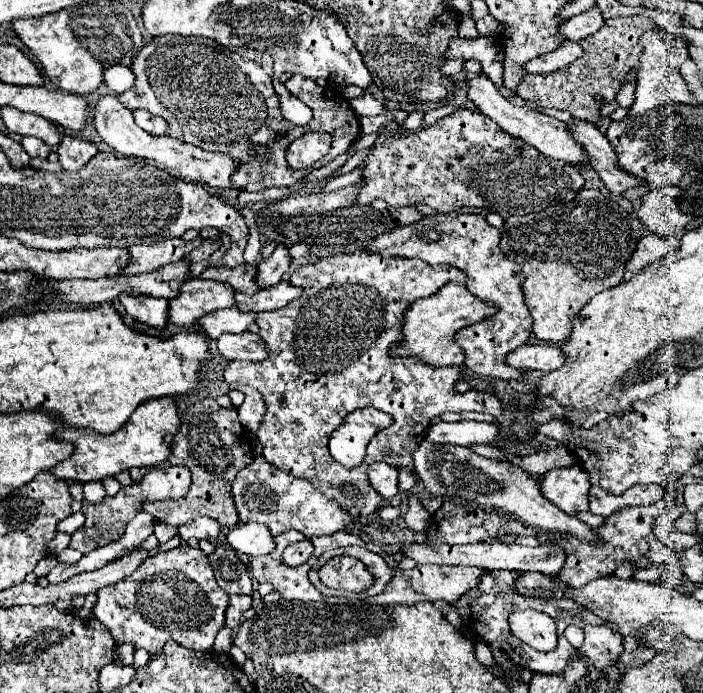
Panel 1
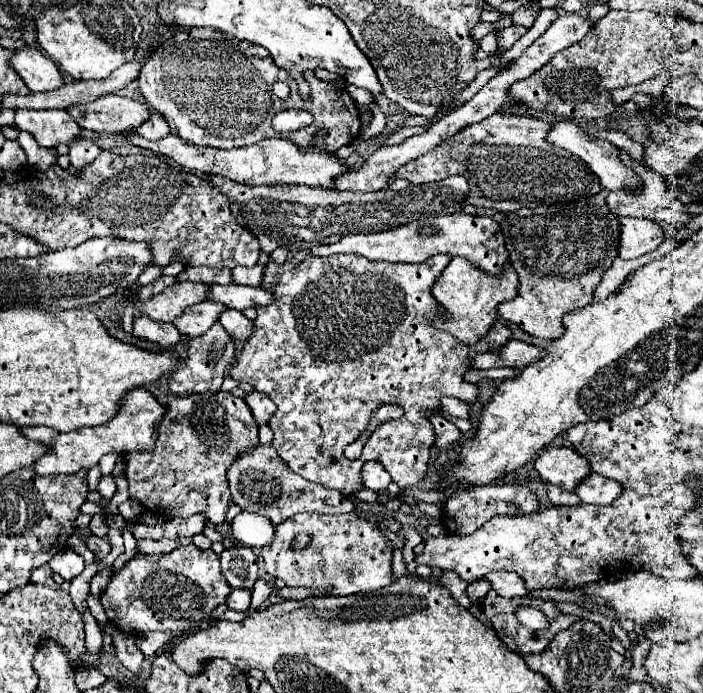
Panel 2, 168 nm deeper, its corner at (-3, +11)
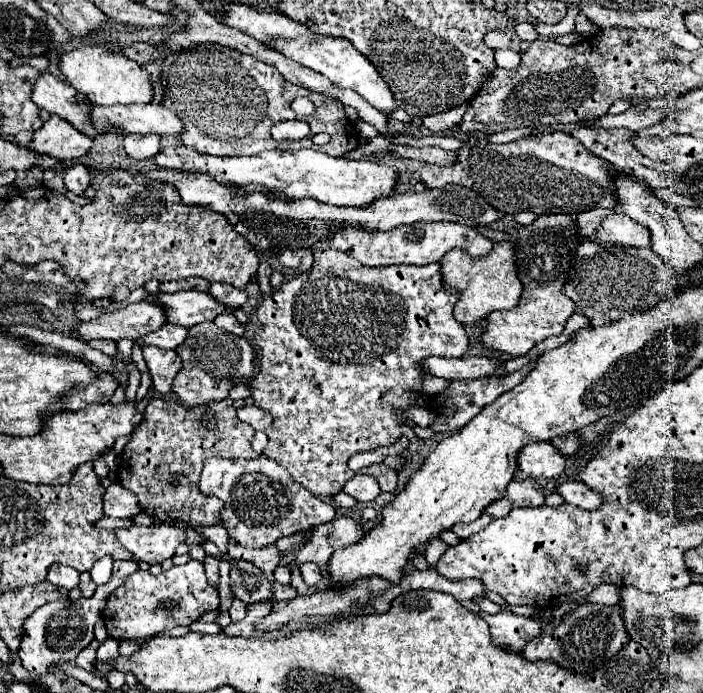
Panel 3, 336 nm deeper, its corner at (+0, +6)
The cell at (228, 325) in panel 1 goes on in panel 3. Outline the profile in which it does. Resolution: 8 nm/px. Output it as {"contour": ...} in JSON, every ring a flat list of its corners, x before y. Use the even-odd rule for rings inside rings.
{"contour":[[163,325,161,329,147,333,145,337,139,337,135,343,139,347,155,345,159,349,177,349,177,345,181,341,185,341,185,333,187,333,187,329,181,329,179,325]]}

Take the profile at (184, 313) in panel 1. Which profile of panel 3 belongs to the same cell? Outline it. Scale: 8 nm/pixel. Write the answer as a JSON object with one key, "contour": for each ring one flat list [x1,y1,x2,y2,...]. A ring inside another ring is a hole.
{"contour":[[147,301,131,303,127,307,115,309,111,313,99,315,87,323,79,323,75,327,77,339,91,341,91,339,131,339,143,337,145,333,157,331,165,325,165,313,157,309,157,305,149,305]]}

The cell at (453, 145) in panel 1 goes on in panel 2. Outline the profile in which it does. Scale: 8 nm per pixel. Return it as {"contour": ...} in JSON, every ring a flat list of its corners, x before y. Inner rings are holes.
{"contour":[[496,112,476,124,464,126,460,132,440,142,428,154,400,166,394,176,404,178,412,184,426,184,444,180,452,174,462,174,470,184,466,202,500,212,512,212,524,206,554,204,558,201,569,202,574,198,600,192,596,174,580,158,548,144,546,132,548,122,540,118]]}

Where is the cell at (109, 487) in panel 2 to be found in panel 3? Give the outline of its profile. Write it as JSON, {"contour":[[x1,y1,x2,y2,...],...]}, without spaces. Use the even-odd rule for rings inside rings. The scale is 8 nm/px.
{"contour":[[111,483,103,499,105,499,105,515,109,517,119,517,119,519,131,517,133,519,135,515,141,513,137,497,119,483]]}

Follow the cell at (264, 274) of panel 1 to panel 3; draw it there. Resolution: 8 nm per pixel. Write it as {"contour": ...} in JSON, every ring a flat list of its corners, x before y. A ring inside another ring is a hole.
{"contour":[[211,283,209,295,213,299,217,299,225,309,233,309,233,311,243,307,247,301,247,291,229,289,229,285,221,285,221,283]]}

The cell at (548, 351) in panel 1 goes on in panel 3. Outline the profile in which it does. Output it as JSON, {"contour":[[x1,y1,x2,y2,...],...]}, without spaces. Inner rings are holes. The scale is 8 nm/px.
{"contour":[[427,357,419,363,419,367,433,377,443,379,479,379,493,375,501,365,499,359,487,357,459,357,459,359,443,359,443,357]]}

